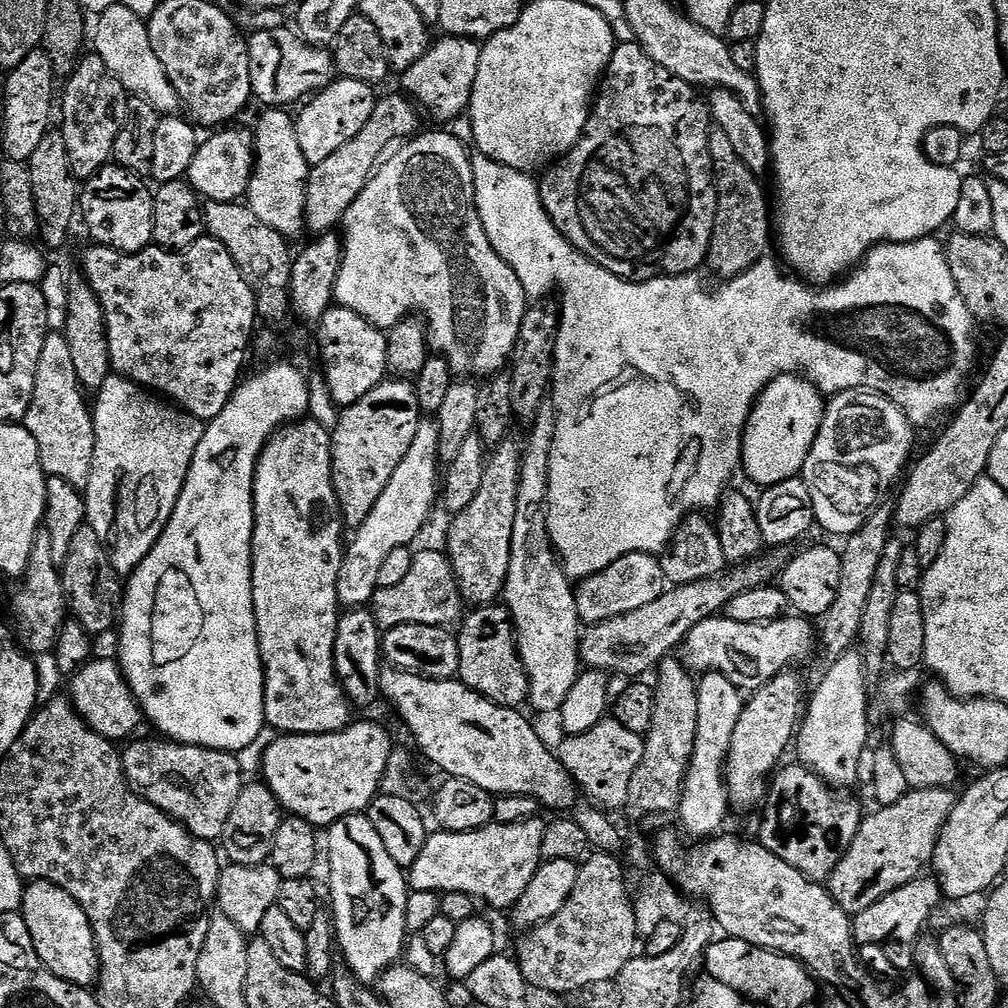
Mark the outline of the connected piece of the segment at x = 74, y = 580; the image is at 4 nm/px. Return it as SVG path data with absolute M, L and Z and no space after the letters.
M87 522L80 527L78 534L74 534L74 542L70 542L70 554L66 554L62 575L71 615L85 630L95 634L117 627L124 607L125 585L110 562L108 547Z

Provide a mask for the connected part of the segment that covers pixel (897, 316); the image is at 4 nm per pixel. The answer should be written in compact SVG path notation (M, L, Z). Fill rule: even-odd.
M479 154L472 156L472 173L474 174L474 186L476 187L476 209L482 218L482 226L486 230L486 238L490 238L490 242L494 246L494 250L499 254L505 262L514 270L514 274L520 276L520 281L524 284L524 291L532 298L544 298L551 288L560 287L560 296L564 301L558 304L560 313L560 333L558 334L558 342L556 343L556 365L552 371L552 382L550 385L550 402L556 407L556 421L558 422L558 430L554 430L554 446L550 450L550 478L548 479L548 529L550 530L550 538L552 539L552 547L562 557L564 572L568 575L569 580L579 582L588 576L598 574L602 570L606 570L606 566L610 566L610 562L618 562L618 558L622 558L626 554L634 554L635 552L651 552L660 554L671 544L673 536L676 534L677 528L689 514L700 514L709 508L715 509L725 492L729 491L732 475L742 468L742 457L744 455L744 427L748 424L748 419L756 406L756 401L764 393L764 387L771 380L777 380L780 376L790 376L799 374L812 381L821 393L835 394L837 392L855 392L857 390L871 390L879 392L881 396L885 396L887 400L893 400L903 412L907 412L908 421L914 426L920 424L928 424L935 416L940 416L943 412L948 412L957 407L961 403L962 397L965 395L964 387L968 384L968 379L972 376L972 367L976 364L976 327L978 321L972 315L970 309L966 306L966 302L962 298L962 294L958 290L958 286L954 280L954 274L948 265L948 253L943 243L939 244L936 238L926 240L915 240L914 242L906 242L905 244L880 244L877 248L873 248L867 256L864 257L862 263L847 278L841 279L839 282L833 283L831 286L813 286L811 283L805 282L800 278L793 278L791 275L784 276L785 269L772 261L772 258L765 258L753 266L750 270L746 270L741 276L734 276L723 281L721 288L716 288L711 292L710 289L704 288L704 284L699 280L699 275L689 274L687 276L657 276L654 280L642 280L633 282L623 280L621 276L610 274L602 266L598 266L589 260L587 256L582 255L576 247L574 247L562 233L556 229L552 220L546 214L544 204L540 201L540 186L527 172L519 172L510 166L500 164L496 160L491 160L488 156Z

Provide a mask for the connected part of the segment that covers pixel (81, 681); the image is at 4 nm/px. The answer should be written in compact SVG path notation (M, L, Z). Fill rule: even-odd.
M89 660L86 667L71 677L70 684L70 699L76 707L76 713L95 732L102 734L102 738L121 742L120 740L127 741L139 733L136 731L140 728L140 720L142 721L142 707L116 660Z

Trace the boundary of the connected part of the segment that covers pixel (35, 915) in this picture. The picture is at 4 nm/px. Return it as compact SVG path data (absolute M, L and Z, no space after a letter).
M34 880L25 887L22 915L30 930L34 950L38 958L58 978L76 984L80 988L91 989L100 975L100 951L96 948L96 936L92 933L92 923L86 918L82 906L66 890L62 890L49 880Z

